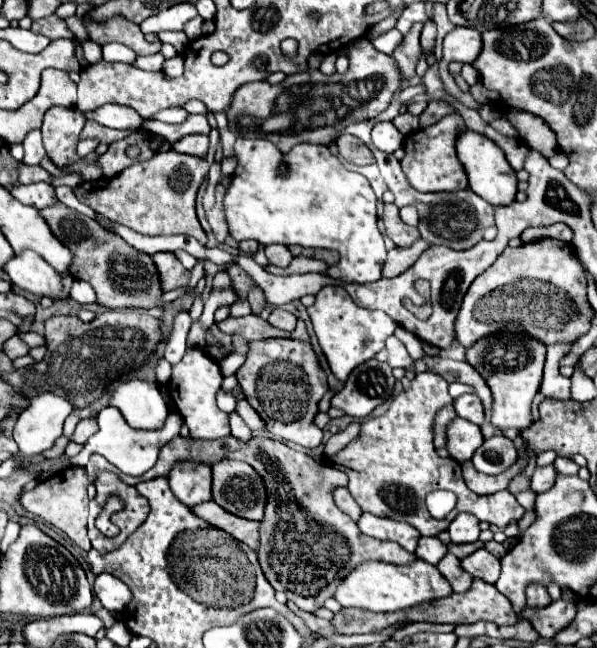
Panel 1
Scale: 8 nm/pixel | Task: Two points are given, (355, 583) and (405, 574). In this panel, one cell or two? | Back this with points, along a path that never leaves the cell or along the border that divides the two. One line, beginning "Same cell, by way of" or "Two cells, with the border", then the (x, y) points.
Same cell, by way of (381, 585)

